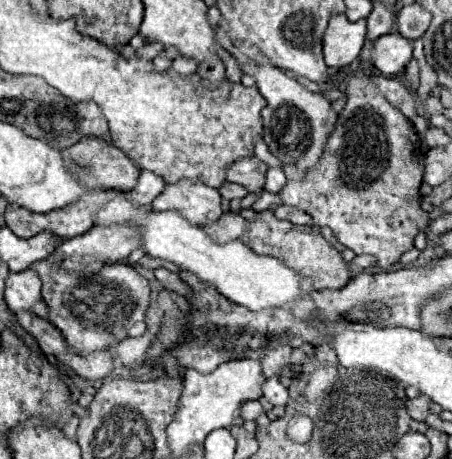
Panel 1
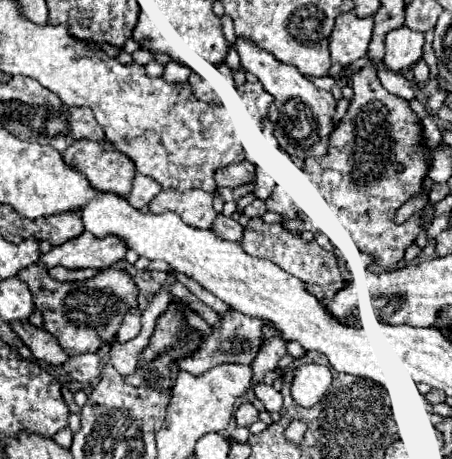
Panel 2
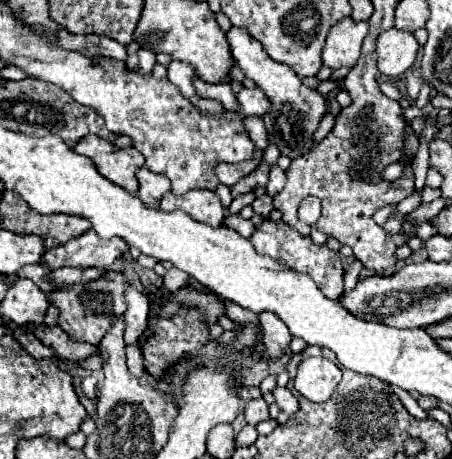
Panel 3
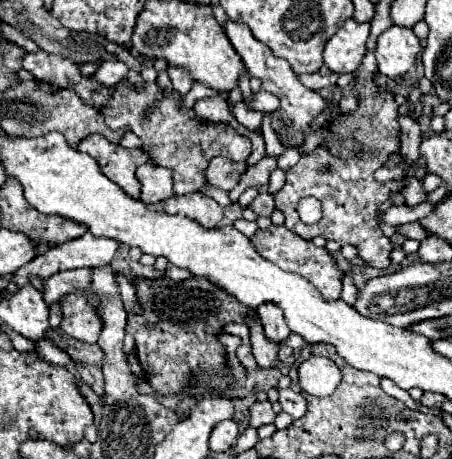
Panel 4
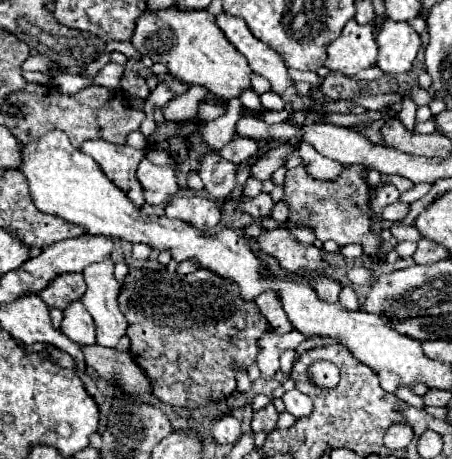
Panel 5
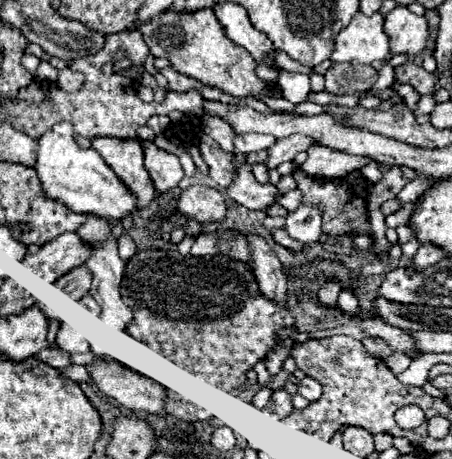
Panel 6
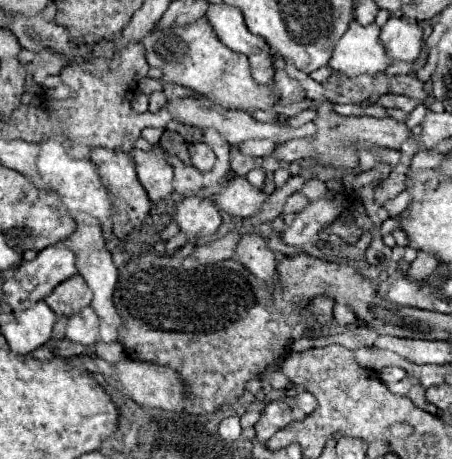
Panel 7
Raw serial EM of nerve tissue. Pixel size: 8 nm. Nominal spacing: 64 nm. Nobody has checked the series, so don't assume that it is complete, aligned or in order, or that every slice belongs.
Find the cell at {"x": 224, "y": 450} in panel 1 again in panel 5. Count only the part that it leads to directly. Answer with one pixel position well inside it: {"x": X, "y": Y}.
{"x": 227, "y": 431}

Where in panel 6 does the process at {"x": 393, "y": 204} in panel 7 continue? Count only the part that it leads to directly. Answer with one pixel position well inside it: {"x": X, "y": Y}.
{"x": 414, "y": 190}

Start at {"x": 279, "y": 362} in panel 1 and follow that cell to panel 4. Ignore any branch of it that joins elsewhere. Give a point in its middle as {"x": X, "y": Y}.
{"x": 277, "y": 331}

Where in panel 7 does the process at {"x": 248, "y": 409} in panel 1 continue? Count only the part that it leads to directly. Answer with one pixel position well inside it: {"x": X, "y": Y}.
{"x": 277, "y": 416}

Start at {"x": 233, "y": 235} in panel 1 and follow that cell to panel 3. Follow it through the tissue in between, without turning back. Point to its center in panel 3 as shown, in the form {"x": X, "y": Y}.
{"x": 243, "y": 227}

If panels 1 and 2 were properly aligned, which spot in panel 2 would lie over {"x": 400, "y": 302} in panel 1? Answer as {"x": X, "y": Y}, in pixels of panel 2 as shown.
{"x": 403, "y": 300}

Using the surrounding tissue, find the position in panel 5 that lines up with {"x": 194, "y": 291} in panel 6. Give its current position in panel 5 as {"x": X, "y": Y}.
{"x": 187, "y": 302}

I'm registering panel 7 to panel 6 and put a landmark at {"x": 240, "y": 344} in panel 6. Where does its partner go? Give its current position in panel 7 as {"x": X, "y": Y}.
{"x": 234, "y": 354}

